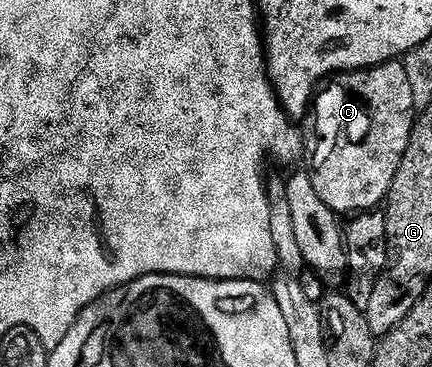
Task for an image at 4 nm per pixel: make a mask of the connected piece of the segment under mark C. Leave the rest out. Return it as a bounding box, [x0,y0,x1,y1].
[308,60,416,215]

